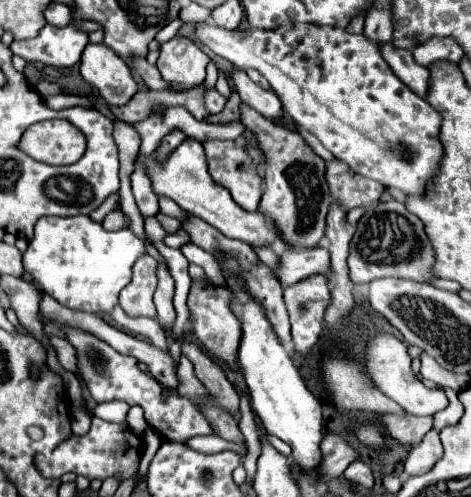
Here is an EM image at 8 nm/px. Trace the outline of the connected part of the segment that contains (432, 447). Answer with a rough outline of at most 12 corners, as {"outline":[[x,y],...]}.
{"outline":[[438,430],[414,446],[404,476],[430,472],[442,456]]}

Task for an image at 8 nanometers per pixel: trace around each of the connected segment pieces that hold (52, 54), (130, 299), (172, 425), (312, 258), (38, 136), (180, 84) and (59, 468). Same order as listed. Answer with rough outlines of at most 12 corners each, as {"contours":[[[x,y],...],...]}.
{"contours":[[[46,24],[36,38],[14,40],[14,55],[74,66],[88,36],[74,24]],[[142,256],[120,292],[128,316],[156,316],[156,260]],[[62,328],[96,402],[140,404],[160,436],[214,434],[190,400],[96,336]],[[286,248],[280,254],[282,286],[314,274],[330,276],[326,248]],[[68,120],[22,134],[20,150],[46,164],[74,164],[86,138]],[[194,40],[160,46],[158,70],[174,90],[204,82],[208,60]],[[92,416],[50,456],[36,456],[48,478],[90,480],[136,474],[142,440],[126,426]]]}

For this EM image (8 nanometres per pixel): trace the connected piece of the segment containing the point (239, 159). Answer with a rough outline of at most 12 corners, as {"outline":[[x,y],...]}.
{"outline":[[204,140],[212,178],[248,212],[262,178],[232,140]]}

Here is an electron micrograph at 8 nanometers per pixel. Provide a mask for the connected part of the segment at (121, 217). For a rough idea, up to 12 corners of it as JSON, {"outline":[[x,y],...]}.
{"outline":[[122,210],[106,214],[106,230],[122,230],[130,226],[130,218]]}

